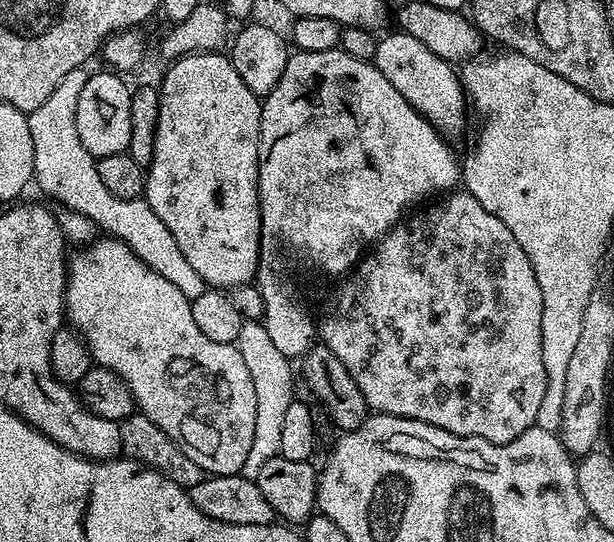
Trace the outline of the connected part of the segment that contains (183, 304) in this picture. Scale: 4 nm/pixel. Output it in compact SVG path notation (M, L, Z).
M96 238L87 245L86 250L76 253L78 253L76 257L71 257L68 260L68 285L64 291L64 307L71 327L83 338L93 361L101 368L114 370L114 374L118 374L118 378L122 378L122 382L126 382L130 386L136 399L137 409L142 415L150 418L150 422L154 422L154 426L158 426L158 430L165 432L182 449L186 458L194 458L194 462L198 462L198 466L202 466L205 474L222 476L243 473L246 453L250 451L250 445L254 438L254 418L258 414L258 401L254 398L254 382L250 378L250 370L246 370L246 362L242 362L242 354L238 354L236 345L214 342L212 339L206 338L206 334L202 334L202 330L198 330L198 325L194 322L192 301L188 299L188 296L182 294L182 290L178 290L178 286L174 286L174 282L170 282L168 279L162 278L162 274L150 270L150 266L146 266L146 262L142 262L142 258L138 258L134 254L134 250L130 250L130 246L126 246L121 240Z

